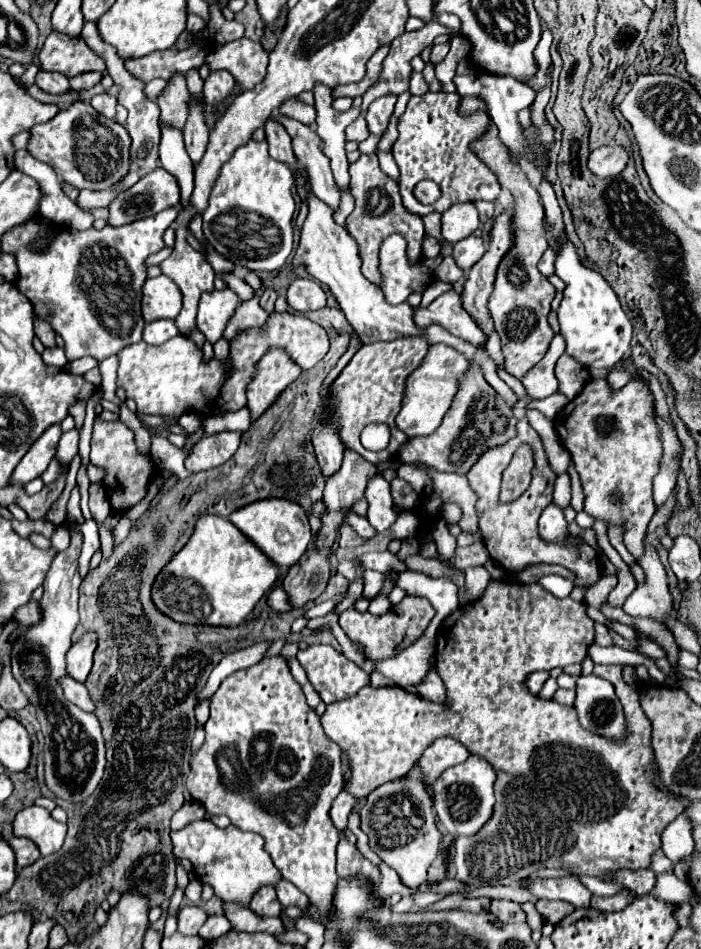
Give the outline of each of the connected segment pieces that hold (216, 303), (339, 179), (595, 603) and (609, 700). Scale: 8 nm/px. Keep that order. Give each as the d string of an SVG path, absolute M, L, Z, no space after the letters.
M214 289L210 293L202 293L196 325L212 345L218 339L222 339L226 323L236 307L238 307L238 295L230 289L222 289L222 291Z
M316 83L316 87L312 89L314 99L316 99L316 123L318 123L318 135L322 139L322 151L324 155L328 155L330 165L332 165L332 173L336 179L336 185L342 191L348 189L350 185L350 175L348 175L348 161L346 161L346 151L344 151L344 129L360 115L360 107L352 107L350 111L338 113L330 107L332 97L330 97L330 89Z
M602 575L602 579L594 585L586 589L584 601L588 607L602 607L610 595L610 591L616 587L618 577L616 575Z
M580 675L576 681L576 701L574 709L578 711L578 721L584 729L622 739L626 733L624 711L614 693L612 683L592 675Z

